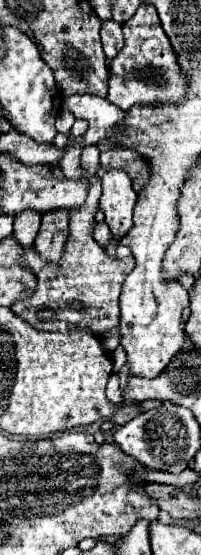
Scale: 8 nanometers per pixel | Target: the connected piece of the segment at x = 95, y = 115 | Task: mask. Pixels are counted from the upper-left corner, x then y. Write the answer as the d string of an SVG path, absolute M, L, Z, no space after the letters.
M71 95L65 99L65 107L75 115L75 119L89 121L89 129L83 135L85 145L97 145L101 139L113 137L115 125L125 115L119 107L99 95Z

